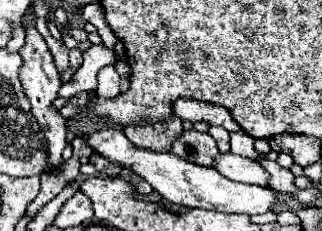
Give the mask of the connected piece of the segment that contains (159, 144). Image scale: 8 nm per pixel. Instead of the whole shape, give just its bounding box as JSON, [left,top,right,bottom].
[124,117,182,153]

